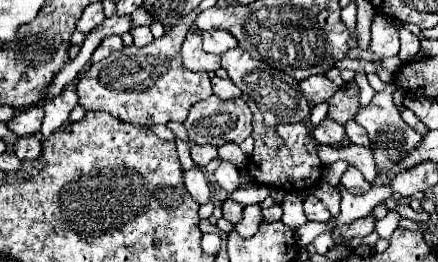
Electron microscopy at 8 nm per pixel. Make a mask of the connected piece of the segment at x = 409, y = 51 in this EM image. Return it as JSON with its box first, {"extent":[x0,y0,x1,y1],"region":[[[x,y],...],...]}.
{"extent":[397,28,419,62],"region":[[[399,28],[399,40],[401,40],[401,50],[399,50],[397,56],[403,62],[407,62],[413,56],[417,56],[417,52],[419,52],[419,38],[415,34],[411,34],[407,28]]]}

